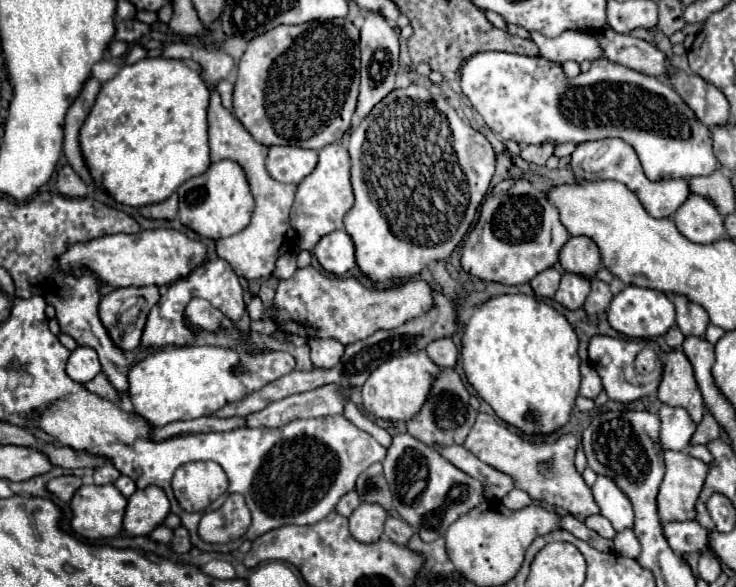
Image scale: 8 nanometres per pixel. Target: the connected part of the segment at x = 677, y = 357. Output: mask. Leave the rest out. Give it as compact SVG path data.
M672 349L664 363L664 377L658 387L658 399L666 405L684 407L694 423L700 423L704 417L702 393L696 385L692 365L682 349Z

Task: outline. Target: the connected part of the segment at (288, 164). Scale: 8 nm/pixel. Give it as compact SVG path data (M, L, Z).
M270 147L266 169L280 183L300 183L318 163L318 153L302 147Z

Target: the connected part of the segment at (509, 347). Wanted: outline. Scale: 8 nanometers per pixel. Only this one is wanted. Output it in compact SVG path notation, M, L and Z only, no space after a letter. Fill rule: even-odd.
M500 295L478 307L464 329L462 363L468 383L494 413L528 437L546 437L562 429L574 413L580 389L578 337L568 319L544 301L528 295Z

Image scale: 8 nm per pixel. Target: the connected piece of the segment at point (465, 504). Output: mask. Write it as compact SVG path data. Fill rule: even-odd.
M398 433L382 461L384 475L392 491L394 511L422 537L430 543L446 533L446 529L464 513L478 507L484 501L484 485L472 479L448 459L444 459L434 447L428 447L408 433ZM434 519L434 521L432 521Z

